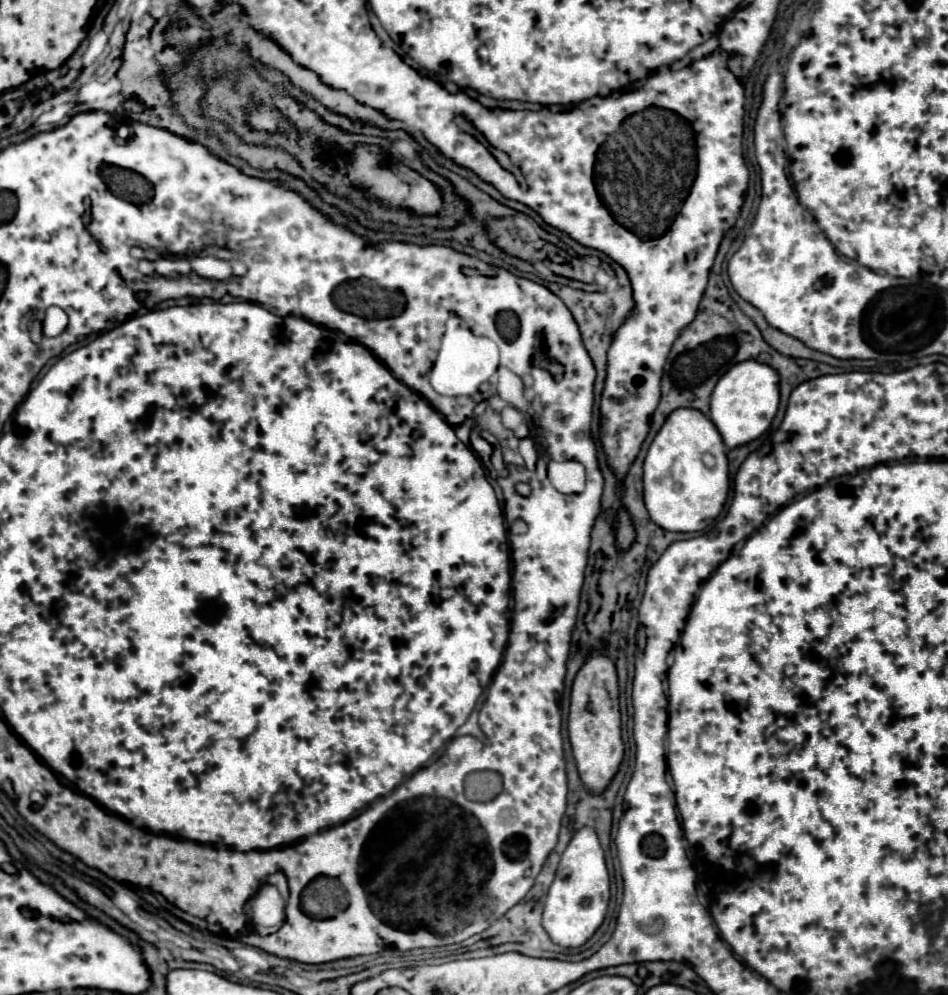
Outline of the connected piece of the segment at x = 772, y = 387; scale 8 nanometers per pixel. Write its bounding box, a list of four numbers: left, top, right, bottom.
[710,360,780,448]

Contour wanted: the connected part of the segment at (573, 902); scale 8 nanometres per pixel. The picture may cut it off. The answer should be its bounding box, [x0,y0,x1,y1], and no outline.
[542,828,610,948]

